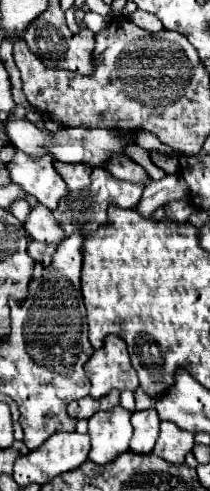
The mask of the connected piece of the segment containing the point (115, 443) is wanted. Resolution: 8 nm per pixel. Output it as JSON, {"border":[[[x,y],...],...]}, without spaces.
{"border":[[[116,407],[112,411],[98,411],[88,419],[88,435],[92,439],[90,459],[94,463],[106,465],[122,451],[128,451],[132,437],[130,417],[128,409]]]}

